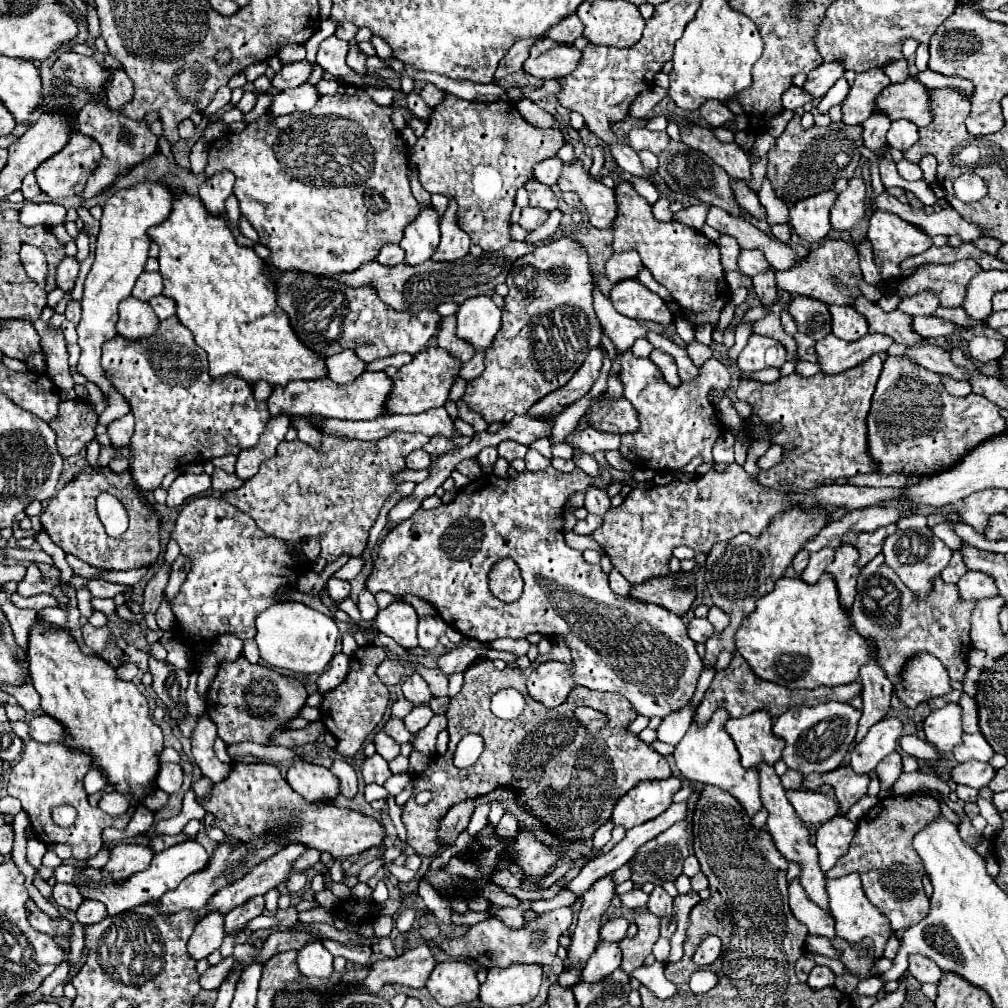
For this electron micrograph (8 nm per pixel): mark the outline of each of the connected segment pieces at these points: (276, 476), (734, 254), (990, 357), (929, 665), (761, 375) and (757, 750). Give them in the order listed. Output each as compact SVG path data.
M395 432L377 442L341 440L331 436L323 440L323 448L319 452L301 440L281 442L277 456L263 462L261 470L253 478L245 480L241 488L227 492L225 500L231 502L235 508L243 510L245 514L249 514L263 532L281 538L285 542L299 544L303 538L309 540L323 532L321 558L325 558L327 562L335 562L343 552L351 556L359 556L365 550L369 530L375 524L381 506L385 504L387 496L391 496L397 488L393 474L405 468L405 456L409 452L423 448L423 444L427 442L429 436L409 434L409 432Z
M721 234L717 246L721 250L721 264L723 264L723 268L725 270L737 270L737 272L741 272L739 264L737 264L741 246L735 244L735 240L731 240L731 236L727 236L727 234Z
M975 336L969 342L969 356L979 362L993 362L1003 354L1005 346L997 338L987 338L987 336Z
M915 654L915 658L903 666L901 682L893 686L893 692L905 706L915 708L929 698L951 692L951 684L945 666L935 656Z
M761 370L751 374L739 374L739 380L759 380L759 382L773 382L779 378L779 370Z
M757 710L743 718L731 718L725 724L725 730L741 754L743 768L757 770L761 762L773 766L777 760L781 760L785 742L779 742L779 738L771 732L771 726L773 720L763 710Z

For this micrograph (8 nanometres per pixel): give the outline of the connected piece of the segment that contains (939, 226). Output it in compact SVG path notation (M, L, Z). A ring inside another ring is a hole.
M881 194L877 196L877 208L885 210L885 212L893 212L899 218L911 222L913 226L917 226L927 236L951 236L957 234L961 237L963 242L973 242L977 239L977 226L967 222L964 218L959 216L951 206L943 208L941 212L933 212L927 214L923 210L915 210L909 204L901 204L897 198L889 196L889 194Z

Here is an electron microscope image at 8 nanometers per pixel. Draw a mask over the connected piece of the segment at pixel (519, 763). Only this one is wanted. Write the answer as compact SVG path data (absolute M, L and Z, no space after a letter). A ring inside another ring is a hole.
M555 636L553 642L551 642L551 652L547 656L539 656L525 670L511 668L511 666L505 668L505 670L497 670L491 660L477 660L471 668L465 670L463 688L461 688L461 692L457 696L453 696L449 700L449 708L445 712L445 716L447 716L447 730L449 730L449 736L451 736L449 750L445 754L435 754L433 760L431 760L431 764L427 766L427 770L415 774L413 794L429 790L431 792L431 800L425 806L419 806L415 802L415 796L411 796L407 800L407 804L403 806L403 824L407 828L407 844L419 856L435 856L441 850L441 842L439 842L439 836L437 836L439 820L455 804L459 804L459 802L463 802L467 798L477 798L477 796L489 794L489 792L493 792L495 788L501 788L501 786L505 786L509 790L515 790L517 792L517 802L523 804L529 810L529 814L533 814L535 818L539 818L541 824L545 824L545 828L549 832L553 832L555 836L559 836L559 838L563 838L565 842L571 844L571 842L593 838L595 830L599 826L603 826L607 820L611 820L611 812L613 812L613 806L617 804L617 800L621 796L625 796L633 786L637 786L637 782L643 782L643 780L663 780L663 778L671 776L671 768L669 768L667 760L661 754L657 754L649 744L641 742L637 734L633 734L633 732L627 730L627 726L633 722L633 718L637 718L637 714L635 714L635 708L631 706L631 702L627 702L627 698L623 698L621 694L595 692L595 690L587 690L587 688L575 688L573 694L565 700L565 704L561 704L559 708L553 708L553 710L549 710L545 706L539 706L539 702L531 702L531 698L527 696L527 688L525 688L525 682L527 682L529 674L533 672L533 668L537 668L537 666L549 660L549 658L559 660L561 656L571 656L571 654L569 654L567 644L563 642L563 636ZM503 688L515 688L515 690L519 690L527 698L527 706L525 706L521 718L517 718L517 720L501 720L501 718L497 718L489 710L489 702L491 702L493 694L497 694ZM577 706L589 706L589 708L605 714L607 720L609 720L607 728L601 730L601 732L597 732L597 734L587 732L581 726L581 722L575 718L575 714L573 714ZM527 722L531 722L531 724L535 722L535 728L547 722L547 734L535 734L535 738L533 738L525 730ZM469 732L483 736L485 750L479 756L479 762L475 762L471 768L459 770L459 768L453 766L453 752L455 752L457 742L465 734L469 734Z

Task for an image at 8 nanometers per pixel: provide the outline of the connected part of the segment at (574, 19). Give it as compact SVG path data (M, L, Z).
M569 14L567 18L559 20L551 30L547 30L547 36L559 44L573 44L583 34L583 22L577 14Z

